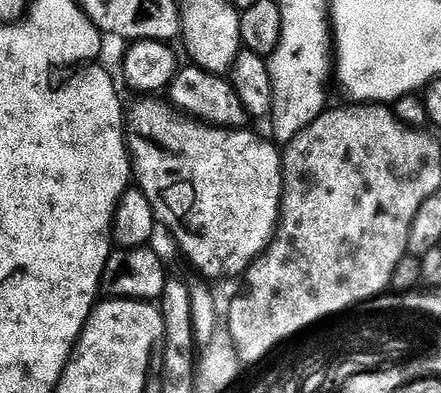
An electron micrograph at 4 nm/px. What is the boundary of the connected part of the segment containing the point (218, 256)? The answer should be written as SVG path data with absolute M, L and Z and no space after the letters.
M154 98L137 100L140 101L133 108L131 105L126 116L126 139L128 151L132 158L135 187L140 188L142 194L146 194L157 221L163 227L164 224L168 227L169 234L180 243L185 258L201 272L197 272L201 277L215 282L214 280L220 280L223 276L238 275L237 277L239 277L241 274L247 273L248 267L268 249L268 243L276 235L276 225L280 222L280 199L284 197L284 162L281 149L271 139L265 138L263 140L262 137L255 136L252 132L240 132L244 130L236 126L213 126L195 118L185 118L171 107L168 109L164 105L158 104Z

